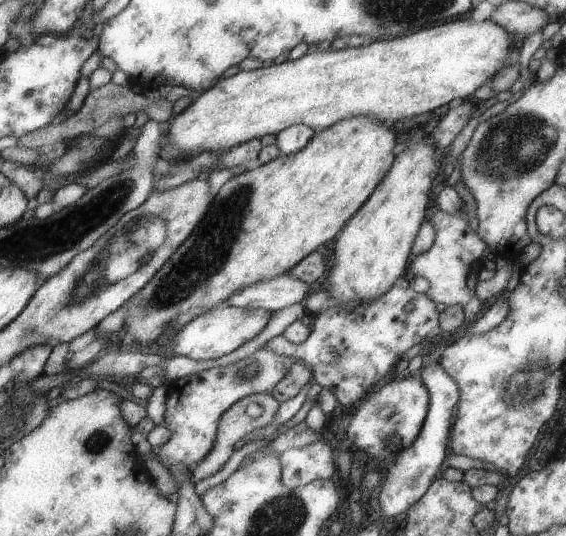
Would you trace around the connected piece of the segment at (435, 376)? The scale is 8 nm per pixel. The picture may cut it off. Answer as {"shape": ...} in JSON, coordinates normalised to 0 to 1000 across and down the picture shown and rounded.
{"shape":[[[772,662],[754,670],[739,696],[760,741],[756,772],[744,808],[723,834],[701,841],[694,862],[686,864],[678,877],[684,896],[677,903],[670,933],[673,951],[684,966],[716,957],[726,948],[754,918],[790,854],[790,828],[800,795],[800,761],[811,752],[814,731],[807,713],[784,690],[770,666]]]}

